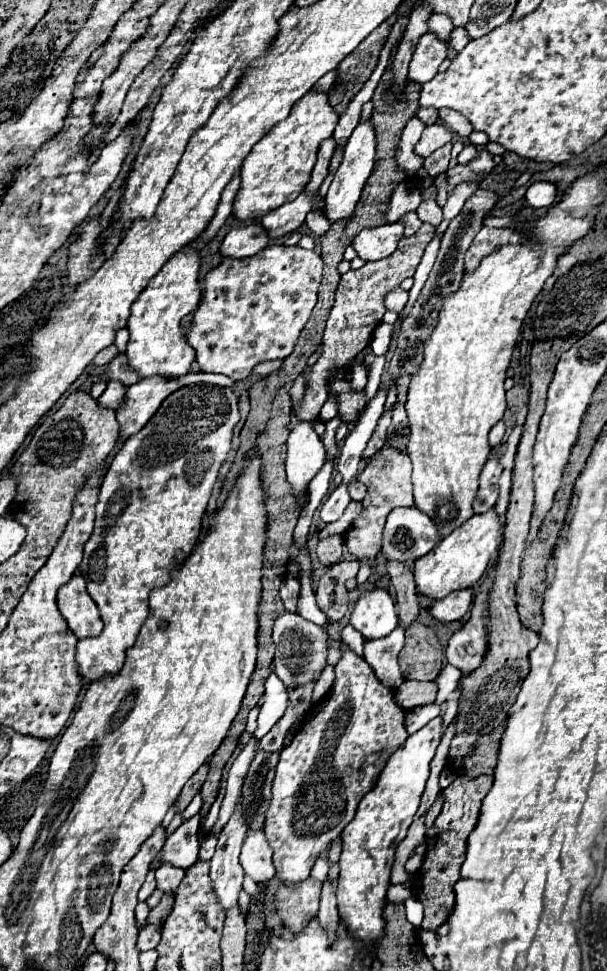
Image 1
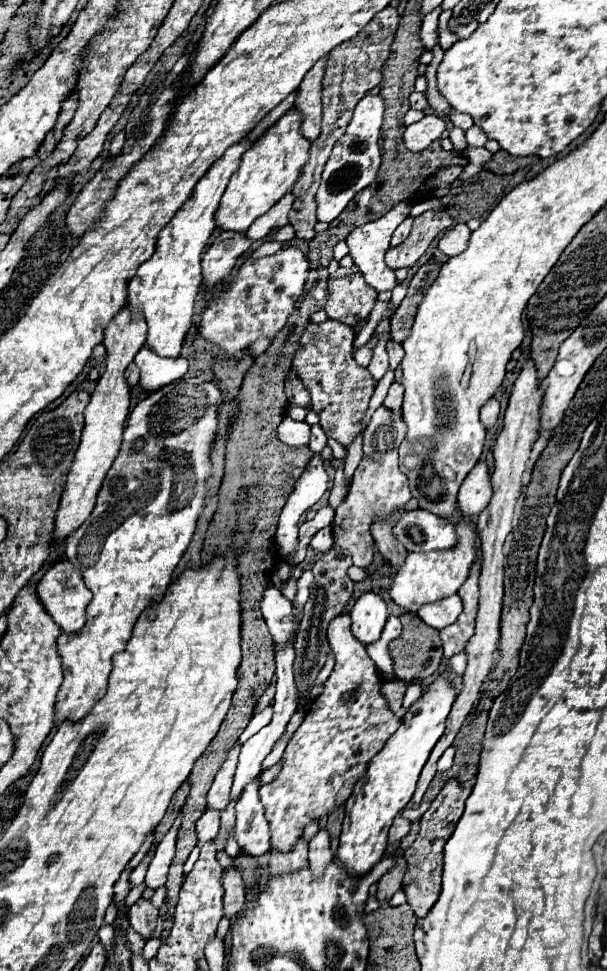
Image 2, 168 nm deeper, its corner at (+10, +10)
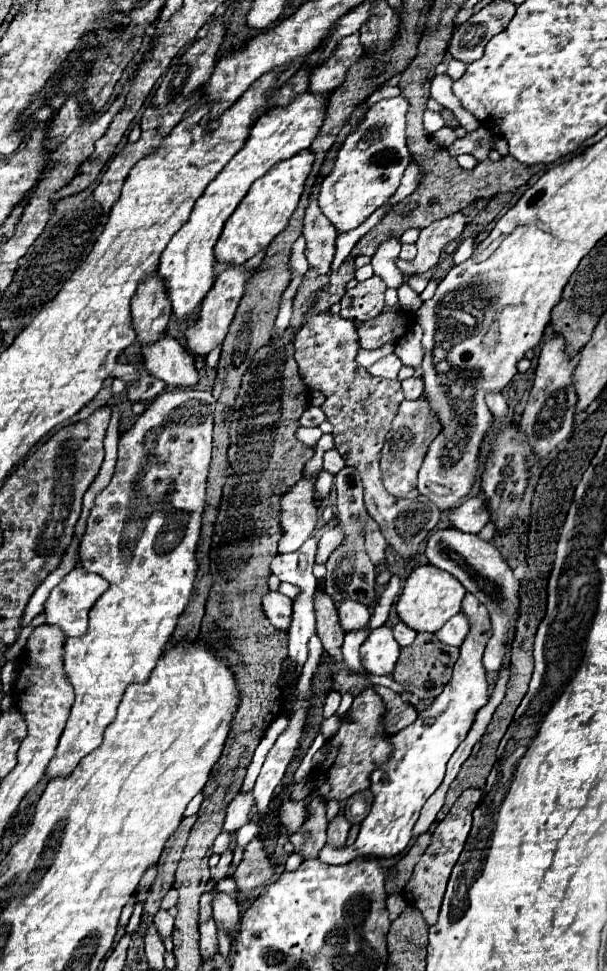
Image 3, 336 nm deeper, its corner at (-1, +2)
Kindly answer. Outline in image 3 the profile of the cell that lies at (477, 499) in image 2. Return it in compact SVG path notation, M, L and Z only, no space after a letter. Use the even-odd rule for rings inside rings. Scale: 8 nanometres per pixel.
M481 496L461 502L449 514L451 528L457 528L457 530L469 532L469 534L479 534L489 520L491 520L491 516L489 516L487 504L485 504L485 500Z

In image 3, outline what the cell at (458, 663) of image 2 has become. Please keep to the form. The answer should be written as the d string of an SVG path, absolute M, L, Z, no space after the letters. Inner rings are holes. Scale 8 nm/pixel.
M445 528L445 530L435 532L427 542L425 554L433 566L453 574L489 610L493 636L487 642L483 664L485 664L487 672L497 672L501 662L503 662L503 656L507 652L507 646L513 640L513 632L517 626L521 582L513 576L511 566L503 560L503 556L499 554L499 550L491 542L485 542L475 534L457 532L455 528Z

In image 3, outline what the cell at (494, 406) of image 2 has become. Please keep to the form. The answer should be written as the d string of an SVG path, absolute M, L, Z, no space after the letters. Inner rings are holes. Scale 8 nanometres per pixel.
M487 392L485 402L487 402L487 406L489 406L489 410L495 418L505 418L507 416L507 402L505 402L501 392Z

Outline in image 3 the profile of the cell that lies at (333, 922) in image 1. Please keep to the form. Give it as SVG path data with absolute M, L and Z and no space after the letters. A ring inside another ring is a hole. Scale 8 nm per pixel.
M337 814L331 822L329 822L329 830L327 830L327 842L331 846L343 846L347 840L347 832L349 832L351 824L345 818L345 814Z

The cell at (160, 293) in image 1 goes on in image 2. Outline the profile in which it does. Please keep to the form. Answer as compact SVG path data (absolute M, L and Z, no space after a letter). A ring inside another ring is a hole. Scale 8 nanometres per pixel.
M242 140L228 148L228 152L224 152L224 156L216 160L216 164L212 164L212 168L196 184L192 198L176 212L172 224L168 224L160 232L152 258L138 268L136 276L128 284L128 310L132 316L142 316L146 320L148 324L146 346L158 356L168 358L180 356L182 342L192 326L194 300L202 282L200 272L202 250L208 244L212 230L216 228L216 210L220 198L226 190L230 176L236 172L246 148L250 148L250 142Z

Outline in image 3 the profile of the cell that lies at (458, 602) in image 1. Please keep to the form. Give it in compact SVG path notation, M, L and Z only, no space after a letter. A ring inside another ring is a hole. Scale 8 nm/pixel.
M459 612L435 636L447 646L461 646L465 636L467 636L467 632L469 632L469 622L467 622L465 614Z

